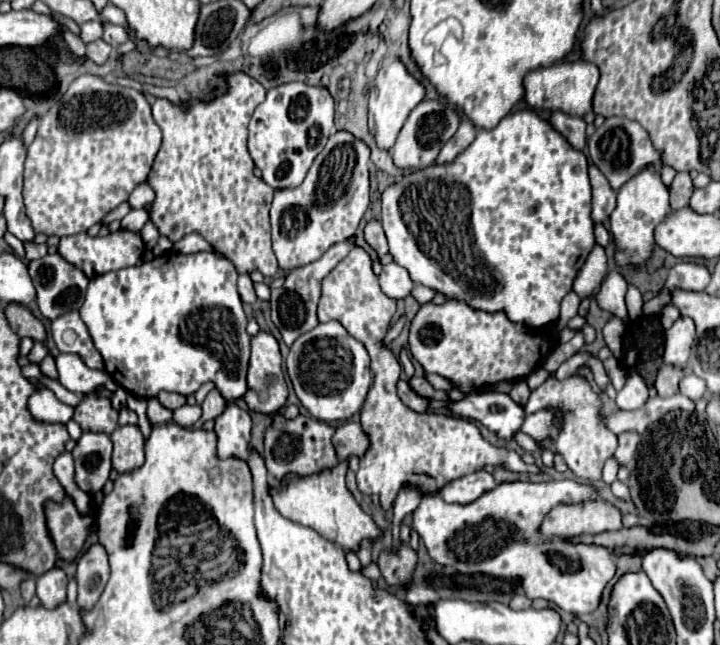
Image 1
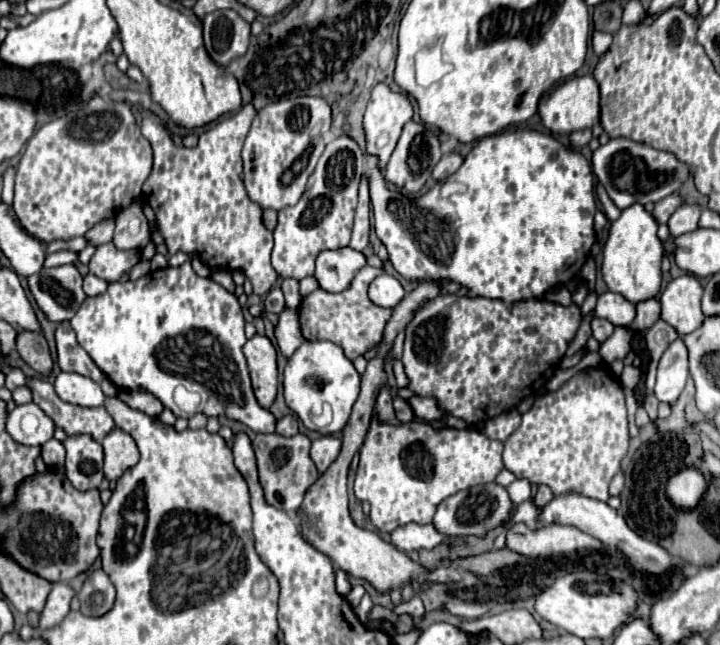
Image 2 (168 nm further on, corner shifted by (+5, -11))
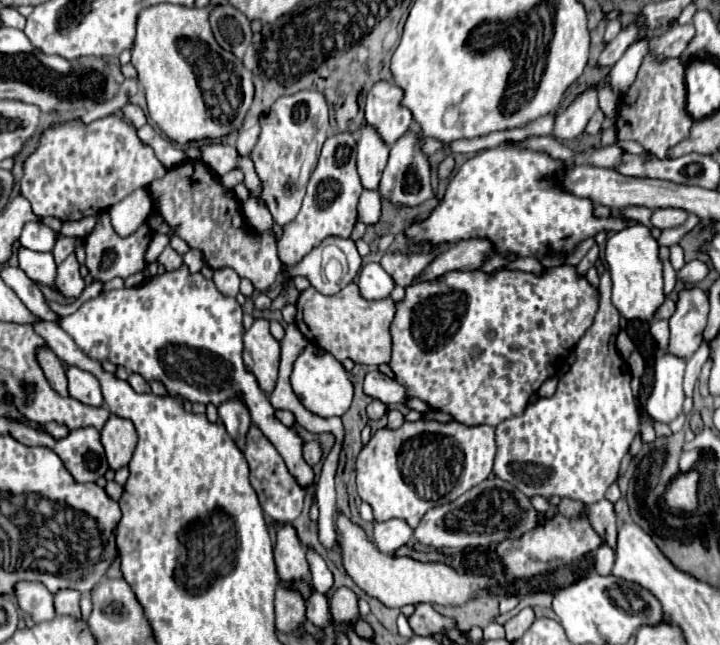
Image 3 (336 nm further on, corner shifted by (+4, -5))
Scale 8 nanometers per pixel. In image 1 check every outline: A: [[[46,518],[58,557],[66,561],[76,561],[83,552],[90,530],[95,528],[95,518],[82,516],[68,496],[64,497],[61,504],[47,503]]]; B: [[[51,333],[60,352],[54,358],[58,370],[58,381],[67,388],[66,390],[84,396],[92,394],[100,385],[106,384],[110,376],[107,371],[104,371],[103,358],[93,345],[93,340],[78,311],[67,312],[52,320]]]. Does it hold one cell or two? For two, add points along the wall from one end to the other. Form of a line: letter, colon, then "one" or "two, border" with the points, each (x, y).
A: one
B: two, border (60, 353), (75, 353), (88, 367), (103, 370)

